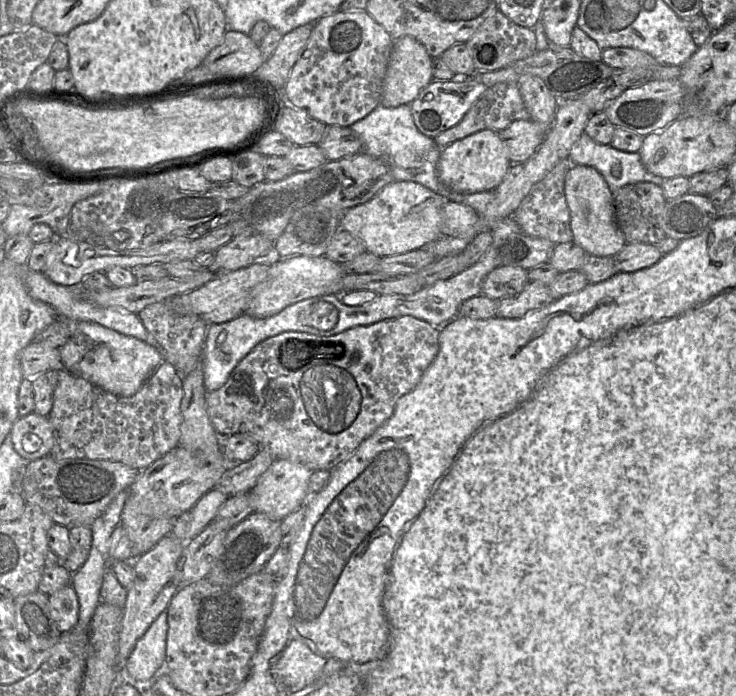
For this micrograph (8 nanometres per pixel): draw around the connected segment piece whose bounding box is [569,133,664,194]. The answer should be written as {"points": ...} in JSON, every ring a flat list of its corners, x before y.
{"points":[[583,133,571,148,572,165,595,168,614,194,623,186,639,182,651,182,659,186,664,179,649,172,642,164,639,152,625,152,610,144,599,144]]}

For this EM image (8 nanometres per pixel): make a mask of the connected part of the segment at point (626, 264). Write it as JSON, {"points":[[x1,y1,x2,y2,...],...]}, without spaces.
{"points":[[626,243,612,259,617,273,635,272,657,263,663,254,654,244]]}

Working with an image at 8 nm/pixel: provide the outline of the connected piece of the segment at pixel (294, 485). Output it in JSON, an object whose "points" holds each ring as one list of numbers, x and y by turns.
{"points":[[287,459,274,460,248,492,253,512,263,513,273,520,283,520,299,507,305,506,309,498,308,484,312,472,300,463]]}

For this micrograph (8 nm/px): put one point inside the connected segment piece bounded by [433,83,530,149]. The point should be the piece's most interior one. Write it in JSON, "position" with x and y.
{"position":[499,106]}

